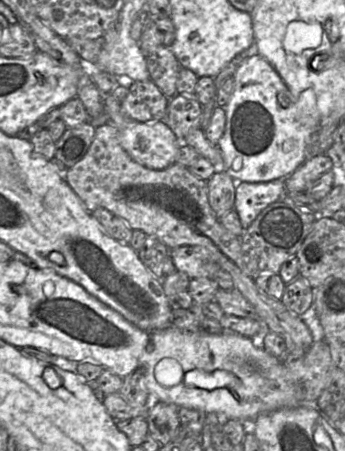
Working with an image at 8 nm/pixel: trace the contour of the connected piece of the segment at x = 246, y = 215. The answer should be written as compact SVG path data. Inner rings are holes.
M284 179L237 182L233 209L238 213L243 229L247 229L267 206L285 200L286 193Z

